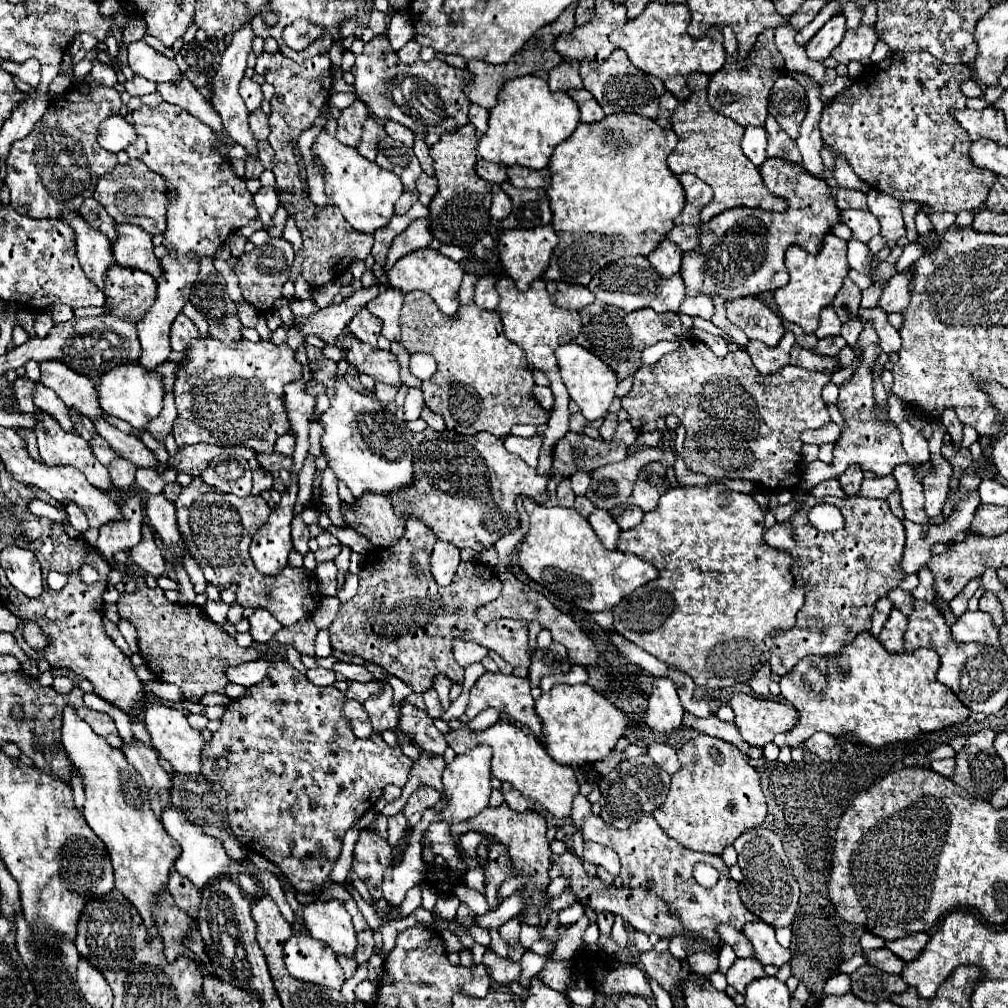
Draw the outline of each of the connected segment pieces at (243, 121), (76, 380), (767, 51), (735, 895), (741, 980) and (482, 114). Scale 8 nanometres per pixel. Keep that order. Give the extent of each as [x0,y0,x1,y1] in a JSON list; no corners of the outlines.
[[211,22,259,158],[41,362,105,422],[709,26,787,128],[571,794,759,944],[727,958,769,994],[469,104,489,134]]

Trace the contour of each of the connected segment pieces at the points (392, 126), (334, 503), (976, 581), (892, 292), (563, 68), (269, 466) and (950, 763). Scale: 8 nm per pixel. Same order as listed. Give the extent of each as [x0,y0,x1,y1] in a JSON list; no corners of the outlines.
[[385,122,415,148],[323,466,345,526],[951,578,981,618],[879,268,915,312],[549,60,583,90],[257,452,293,476],[931,758,955,776]]

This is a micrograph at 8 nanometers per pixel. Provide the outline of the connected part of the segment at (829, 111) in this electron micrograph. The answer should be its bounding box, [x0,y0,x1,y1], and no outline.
[819,50,997,214]

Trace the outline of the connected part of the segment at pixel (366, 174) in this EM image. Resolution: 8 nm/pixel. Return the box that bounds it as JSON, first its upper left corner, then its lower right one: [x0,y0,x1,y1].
[313,132,403,234]

